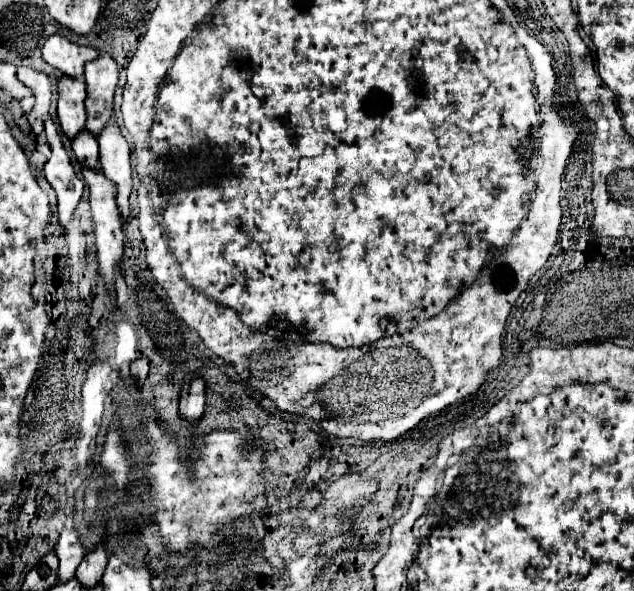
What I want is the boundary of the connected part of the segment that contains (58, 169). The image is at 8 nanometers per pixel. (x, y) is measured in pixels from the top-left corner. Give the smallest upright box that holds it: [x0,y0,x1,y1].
[44,118,84,228]

